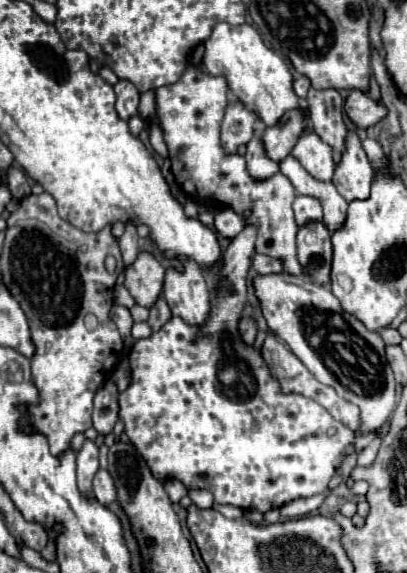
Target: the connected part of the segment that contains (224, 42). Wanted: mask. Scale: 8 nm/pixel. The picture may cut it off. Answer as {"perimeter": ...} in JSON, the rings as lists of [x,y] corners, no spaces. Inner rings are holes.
{"perimeter":[[[217,23],[213,27],[211,37],[205,41],[205,55],[203,55],[203,63],[205,63],[205,71],[209,75],[219,75],[225,77],[229,81],[229,91],[243,103],[249,105],[249,109],[253,109],[253,113],[257,113],[257,117],[267,125],[275,125],[289,109],[303,109],[303,101],[293,93],[293,75],[289,71],[289,67],[285,65],[285,61],[275,55],[273,49],[269,49],[261,35],[257,33],[255,27],[251,25],[239,25],[233,27],[229,23]]]}

